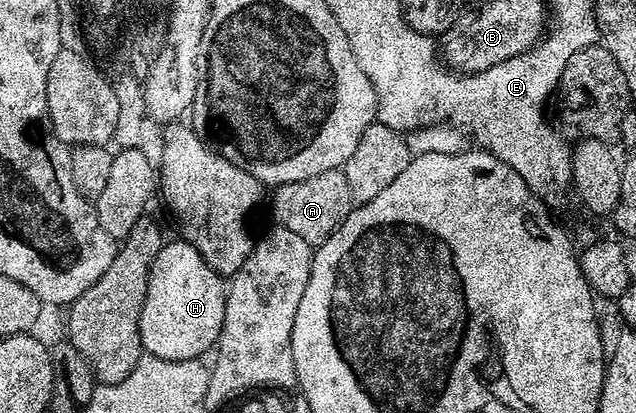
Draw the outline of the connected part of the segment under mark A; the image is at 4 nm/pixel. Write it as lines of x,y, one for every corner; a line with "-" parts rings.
343,169
318,172
318,176
310,176
310,180
287,182
275,187
271,194
275,225
290,228
313,248
322,245
354,208
350,184
346,184

